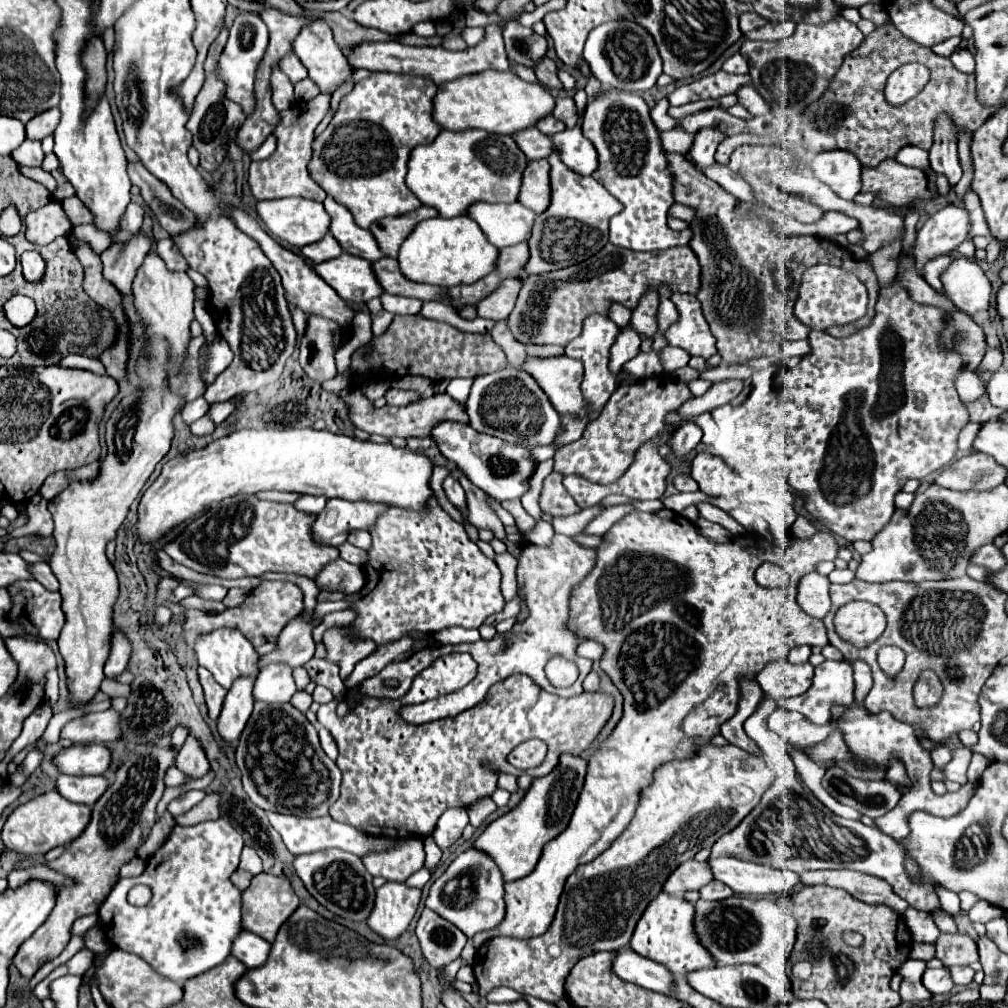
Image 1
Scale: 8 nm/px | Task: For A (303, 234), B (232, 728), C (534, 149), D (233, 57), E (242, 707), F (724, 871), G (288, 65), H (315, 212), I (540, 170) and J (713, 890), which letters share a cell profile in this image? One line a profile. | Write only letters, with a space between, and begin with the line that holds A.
A H
B E
C
D
F
G
I
J

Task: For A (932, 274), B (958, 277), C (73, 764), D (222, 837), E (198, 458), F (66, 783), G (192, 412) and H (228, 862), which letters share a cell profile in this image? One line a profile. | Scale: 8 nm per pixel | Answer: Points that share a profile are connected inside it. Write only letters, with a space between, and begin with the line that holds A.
A
B
C
D H
E
F
G

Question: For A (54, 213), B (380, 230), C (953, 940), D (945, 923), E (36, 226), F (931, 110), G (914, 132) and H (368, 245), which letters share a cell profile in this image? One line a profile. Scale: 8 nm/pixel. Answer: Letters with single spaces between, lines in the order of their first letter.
A E
B
C
D
F G
H

